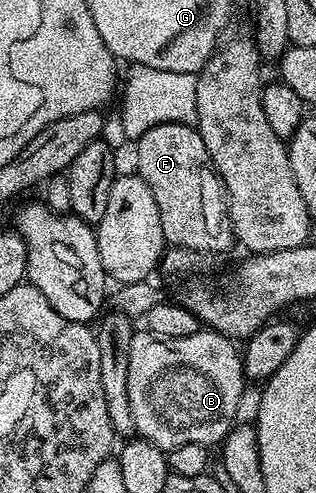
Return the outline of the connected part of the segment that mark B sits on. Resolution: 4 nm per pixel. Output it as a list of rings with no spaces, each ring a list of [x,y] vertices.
[[[211,331],[186,335],[186,339],[166,339],[155,337],[153,333],[133,332],[130,343],[128,390],[130,411],[134,411],[137,434],[165,451],[182,447],[186,443],[219,446],[234,428],[238,399],[246,384],[241,350],[235,349],[232,345],[235,345],[233,338]]]

